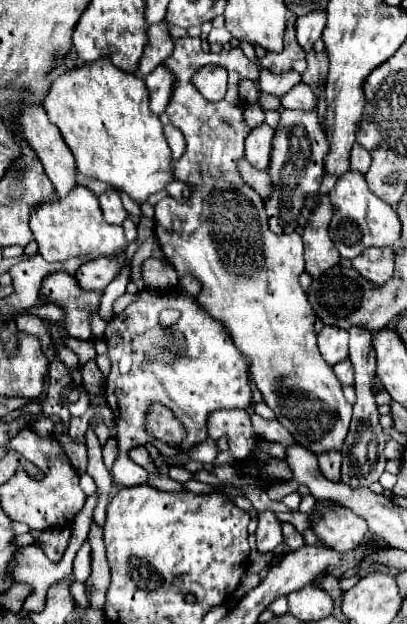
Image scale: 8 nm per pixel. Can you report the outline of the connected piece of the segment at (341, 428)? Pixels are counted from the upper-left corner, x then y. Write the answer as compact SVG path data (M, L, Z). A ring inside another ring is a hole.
M200 38L174 40L174 52L164 62L164 66L170 68L176 76L174 96L166 108L166 114L170 116L172 124L178 130L182 130L186 138L186 152L178 162L174 162L174 176L184 184L192 184L194 192L186 202L176 202L174 198L168 196L156 204L154 234L160 242L160 248L166 260L174 266L178 280L182 280L184 276L192 276L200 282L202 288L194 296L196 302L212 318L222 320L224 328L234 340L234 346L250 362L252 382L258 386L258 390L264 396L264 402L276 412L278 422L292 434L292 438L302 446L310 448L318 456L326 452L340 452L350 428L352 406L346 402L342 386L338 384L338 378L332 372L332 366L322 360L316 346L316 332L314 332L316 312L308 308L308 298L298 284L298 278L304 272L302 236L298 234L276 236L274 232L270 232L262 198L242 180L242 176L236 170L236 162L244 156L244 138L250 132L250 128L242 120L244 102L238 96L236 84L242 78L258 80L258 66L244 56L242 48L206 52L202 48ZM206 64L220 64L228 70L228 92L220 102L208 102L192 84L192 76Z

